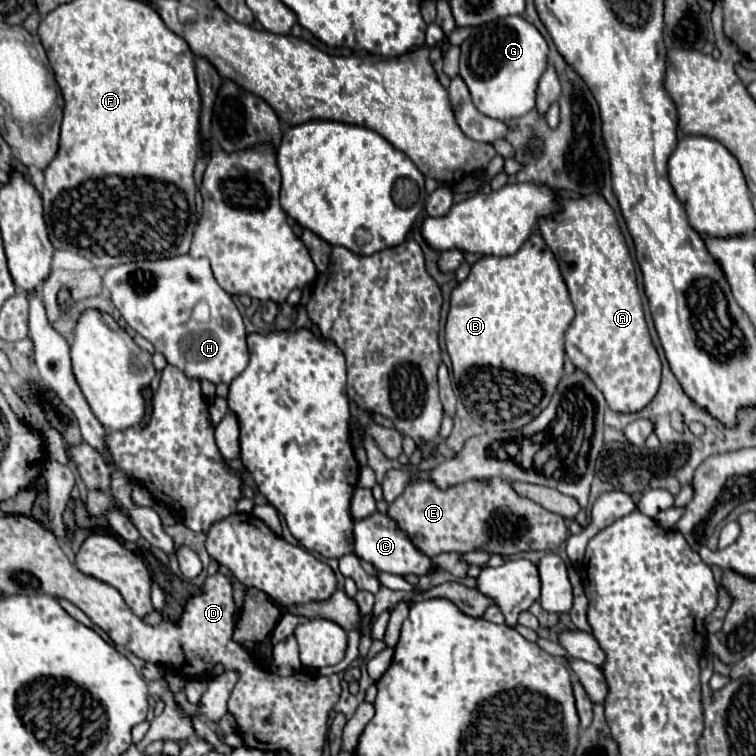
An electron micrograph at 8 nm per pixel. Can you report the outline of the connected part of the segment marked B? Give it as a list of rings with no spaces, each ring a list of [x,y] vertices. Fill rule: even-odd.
[[[533,231],[515,255],[487,255],[471,267],[469,277],[451,293],[445,343],[453,363],[453,379],[461,393],[461,403],[475,423],[485,431],[521,429],[547,407],[563,375],[565,331],[573,317],[575,309],[559,273],[559,265],[539,231]]]

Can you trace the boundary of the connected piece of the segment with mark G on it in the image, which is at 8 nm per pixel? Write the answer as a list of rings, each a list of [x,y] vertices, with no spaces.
[[[503,17],[493,23],[475,27],[471,29],[471,35],[461,43],[459,77],[463,77],[465,85],[469,87],[473,105],[491,119],[509,121],[529,113],[535,107],[535,91],[541,75],[545,73],[545,67],[547,67],[547,41],[523,17]]]

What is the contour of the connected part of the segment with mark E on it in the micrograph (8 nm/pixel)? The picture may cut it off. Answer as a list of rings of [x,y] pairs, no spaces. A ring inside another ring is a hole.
[[[491,477],[487,479],[487,485],[483,481],[469,481],[459,483],[447,489],[439,489],[429,479],[417,479],[407,485],[407,489],[389,505],[389,515],[397,521],[397,525],[409,533],[413,543],[429,557],[435,557],[439,553],[469,553],[469,551],[485,551],[489,555],[515,555],[521,551],[555,551],[565,539],[565,519],[557,513],[551,513],[543,509],[539,503],[517,495],[511,481],[503,477]]]

